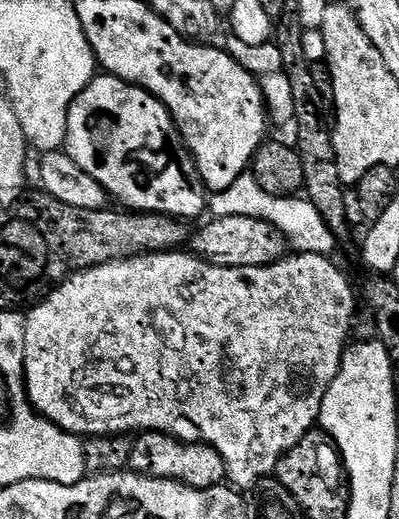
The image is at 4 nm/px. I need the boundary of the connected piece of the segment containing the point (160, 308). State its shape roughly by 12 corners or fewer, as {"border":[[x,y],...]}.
{"border":[[329,257],[72,273],[30,405],[209,445],[252,489],[318,424],[357,313]]}

